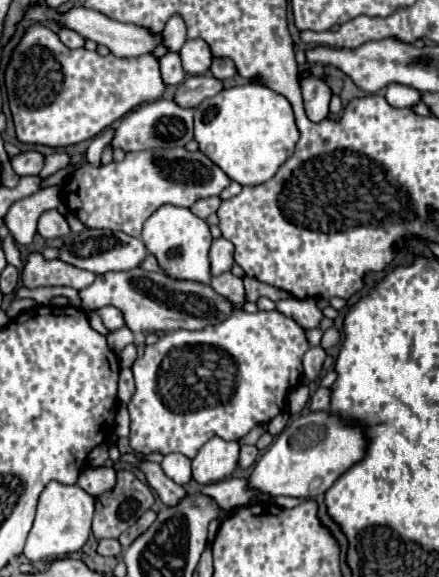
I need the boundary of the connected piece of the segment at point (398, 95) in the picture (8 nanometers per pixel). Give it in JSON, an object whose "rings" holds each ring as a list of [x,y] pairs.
{"rings":[[[389,85],[385,99],[393,107],[411,107],[421,101],[421,93],[417,89],[409,89],[407,85]]]}

